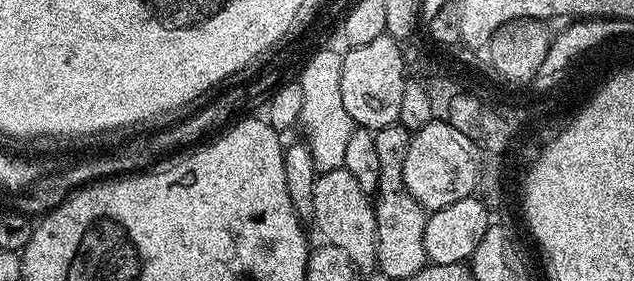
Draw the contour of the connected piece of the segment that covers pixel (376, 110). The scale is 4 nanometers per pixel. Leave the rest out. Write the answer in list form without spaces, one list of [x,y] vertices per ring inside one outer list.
[[[385,34],[366,42],[366,46],[349,47],[347,51],[342,62],[342,106],[346,106],[353,125],[375,130],[397,123],[406,81],[399,43]]]

